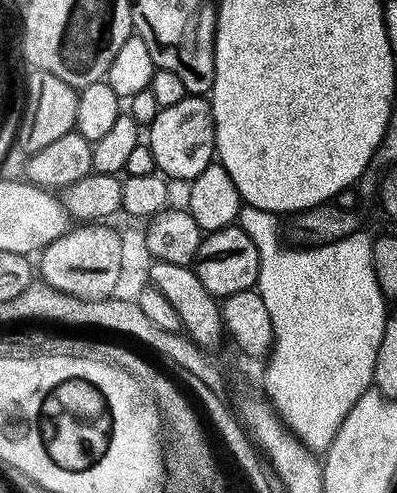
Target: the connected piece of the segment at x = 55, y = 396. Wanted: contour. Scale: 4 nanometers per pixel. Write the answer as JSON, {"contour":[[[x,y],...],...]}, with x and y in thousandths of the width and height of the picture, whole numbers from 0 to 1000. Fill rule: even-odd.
{"contour":[[[174,763],[171,769],[151,769],[113,791],[113,801],[103,801],[103,817],[93,817],[93,834],[83,834],[73,850],[63,850],[63,866],[83,866],[83,874],[93,874],[93,899],[103,899],[116,935],[131,939],[128,957],[196,963],[242,939],[249,919],[262,917],[270,905],[267,892],[254,892],[254,866],[275,870],[282,862],[282,834],[264,830],[270,822],[275,807],[267,807],[262,787],[237,781],[217,767]]]}

